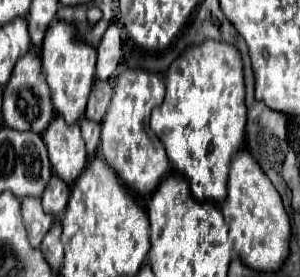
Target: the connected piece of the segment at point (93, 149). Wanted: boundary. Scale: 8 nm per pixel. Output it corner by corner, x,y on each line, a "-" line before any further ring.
80,119
80,129
82,129
82,137
84,137
84,143
86,143
86,153
88,157
96,157
98,153
98,143
100,143
100,125
94,123
94,121
86,121

